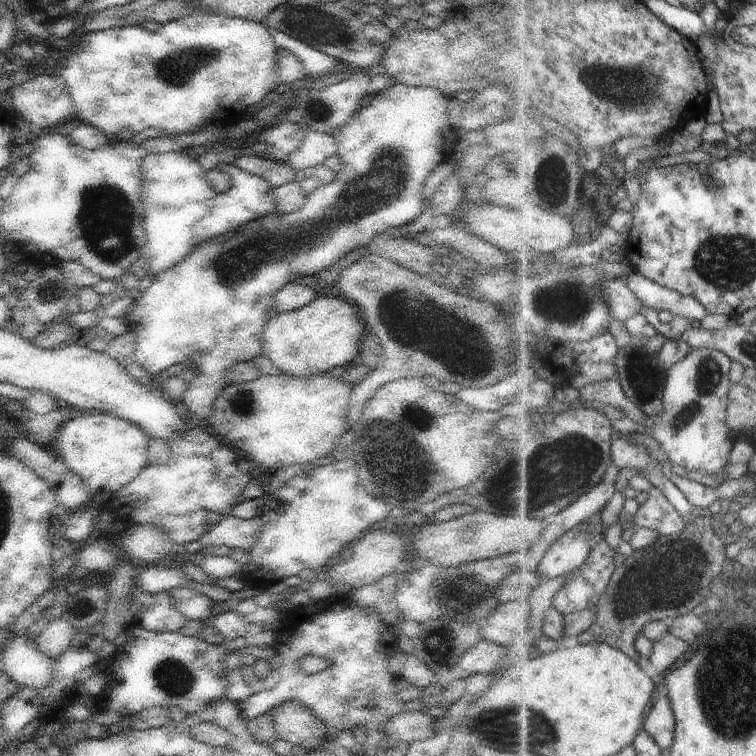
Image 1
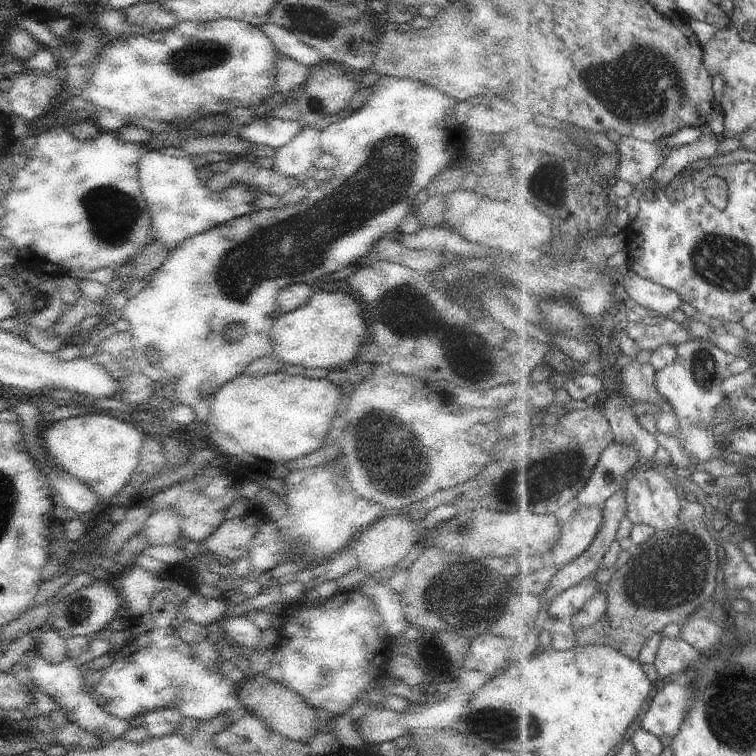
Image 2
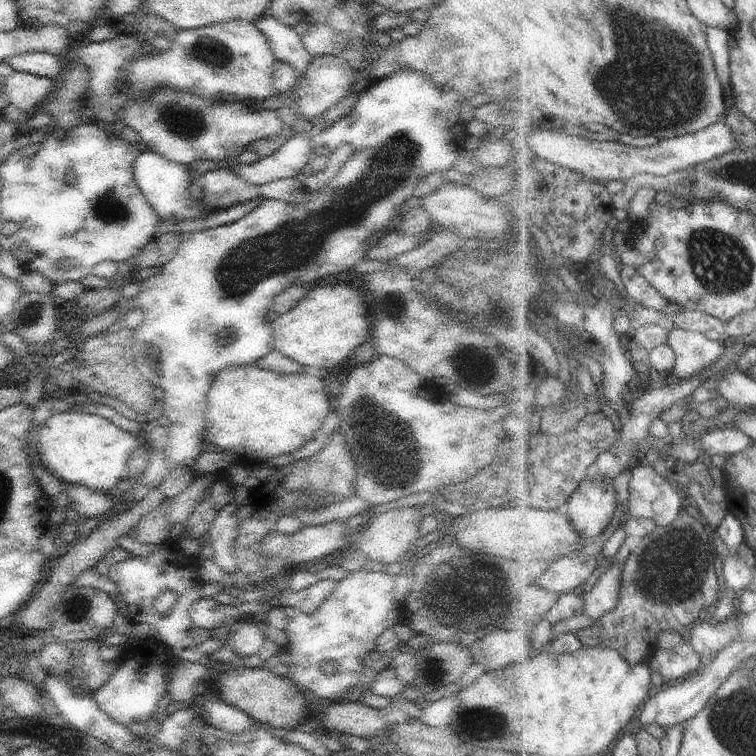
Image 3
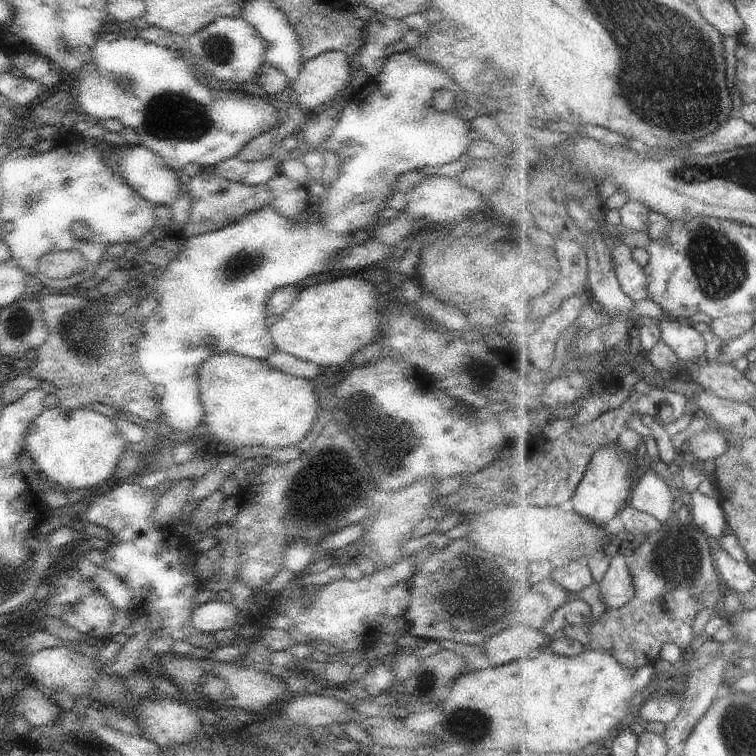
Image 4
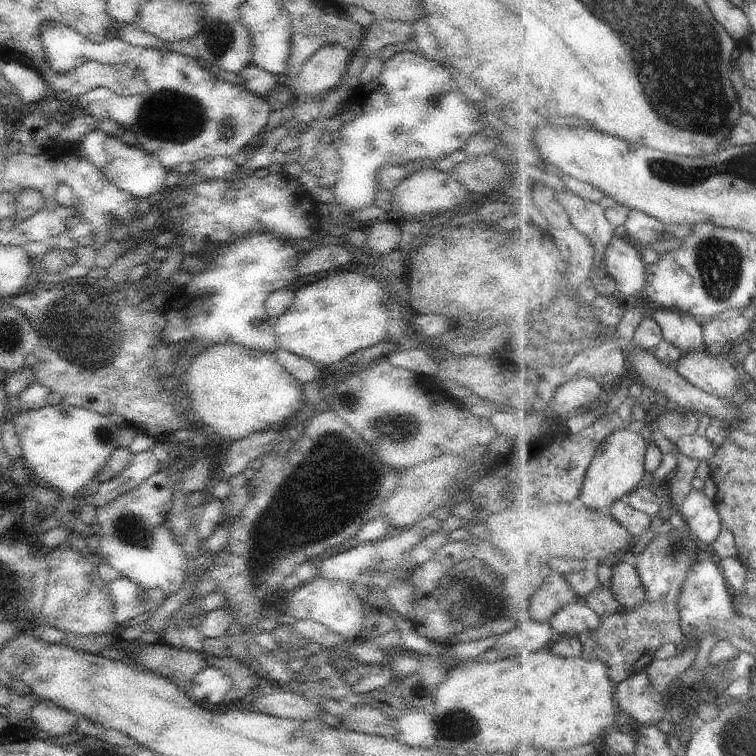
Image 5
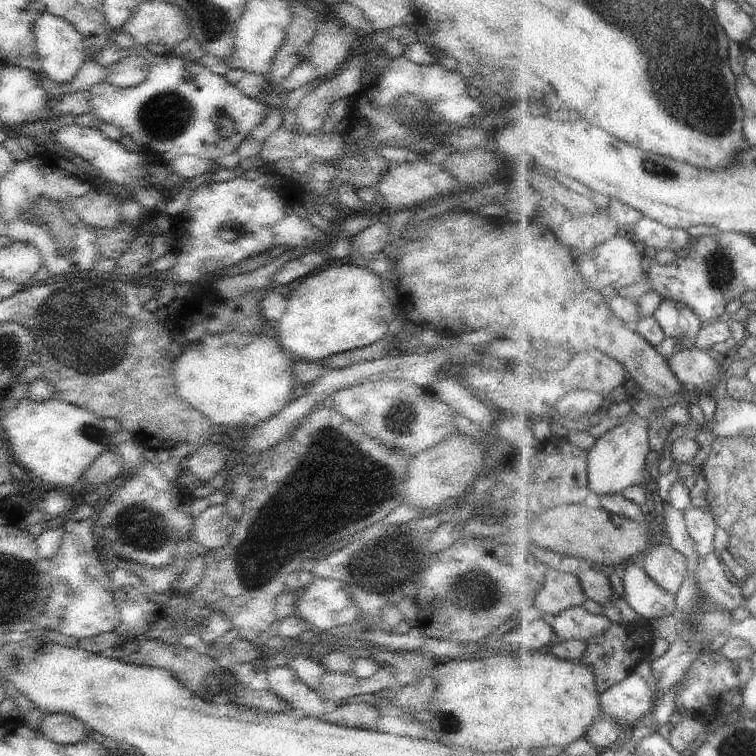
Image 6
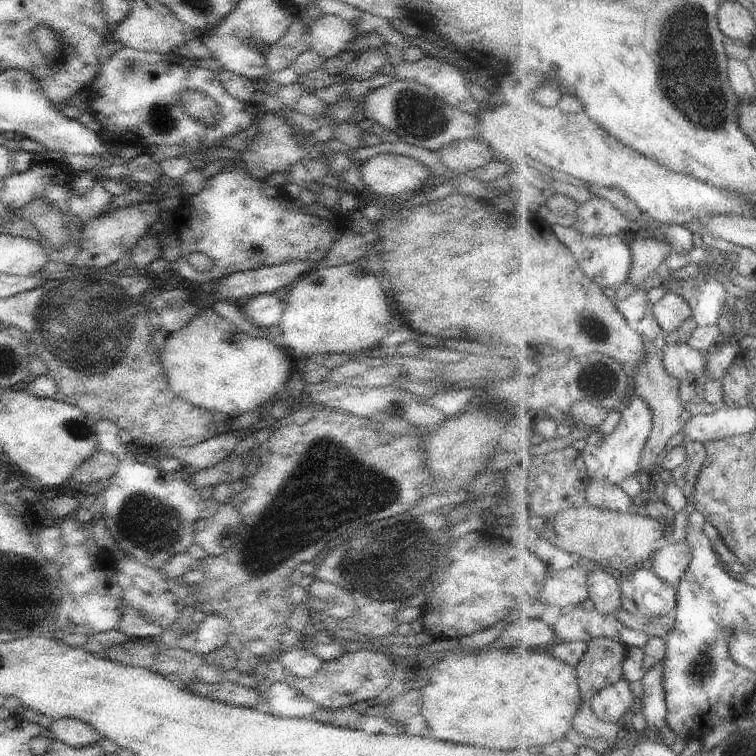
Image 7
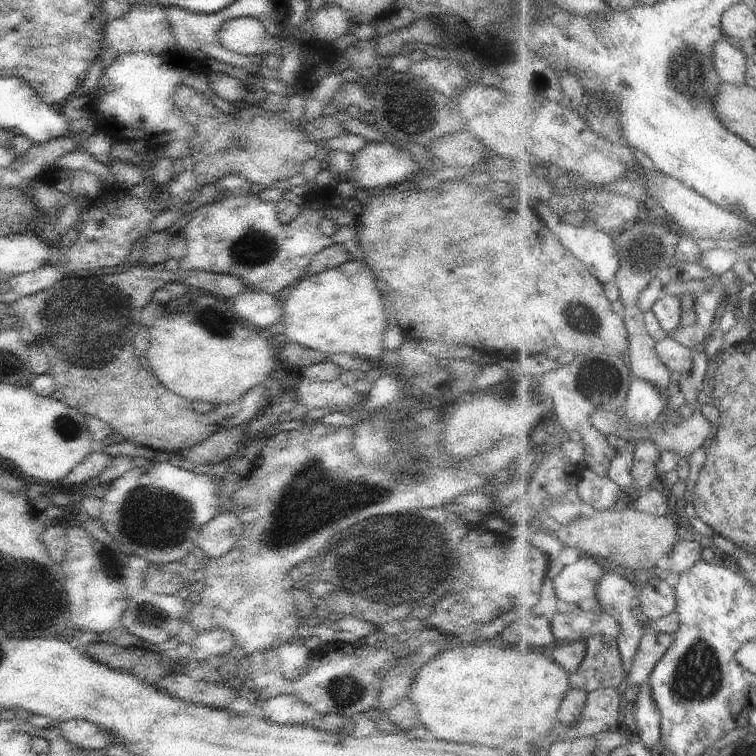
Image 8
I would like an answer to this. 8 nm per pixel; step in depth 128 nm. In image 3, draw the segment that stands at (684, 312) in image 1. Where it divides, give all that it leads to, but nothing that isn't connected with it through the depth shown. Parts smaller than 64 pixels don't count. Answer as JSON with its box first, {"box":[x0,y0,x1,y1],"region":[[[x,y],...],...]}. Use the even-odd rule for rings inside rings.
{"box":[620,266,669,311],"region":[[[623,266],[620,277],[627,297],[637,304],[662,311],[669,302],[639,272],[631,266]]]}

